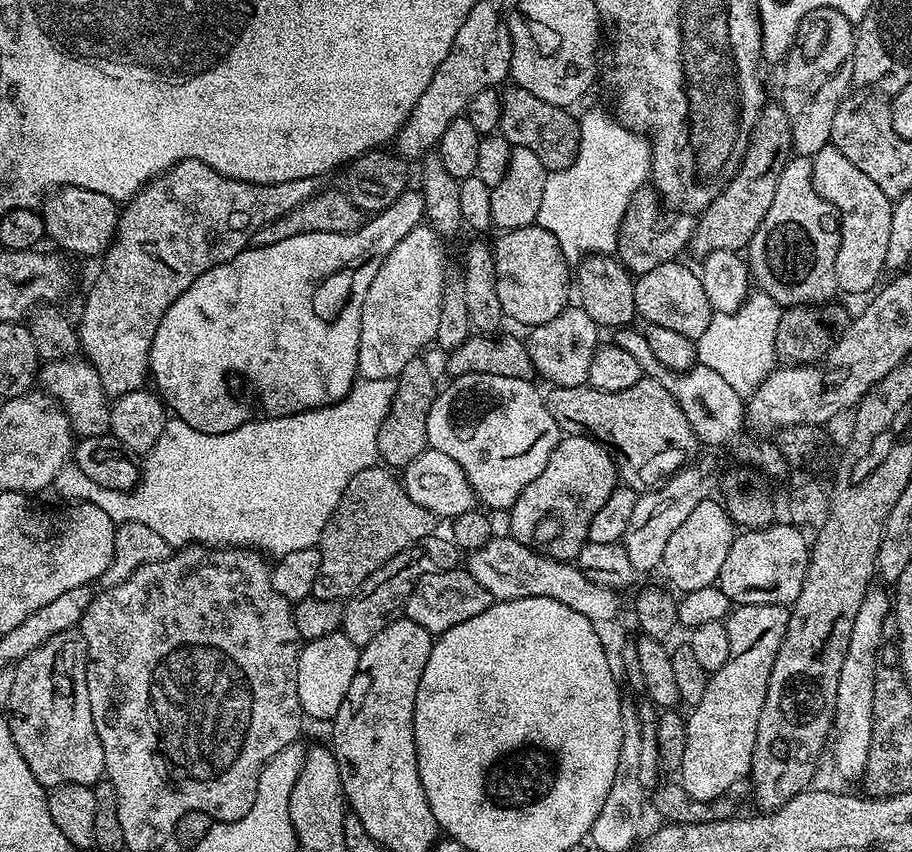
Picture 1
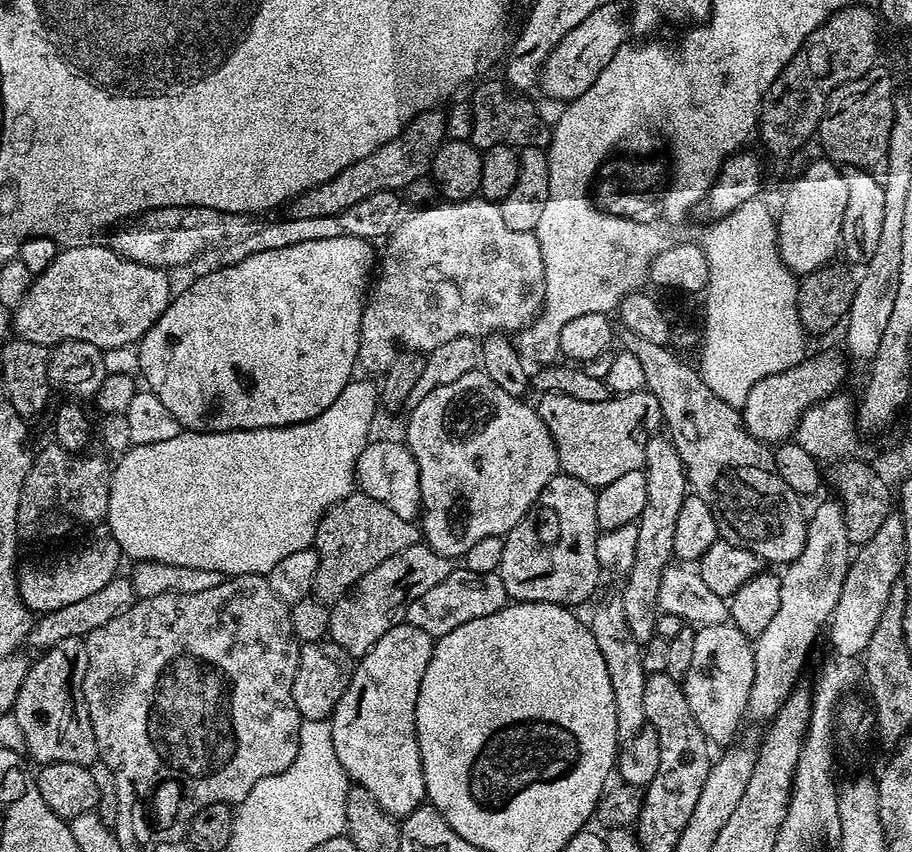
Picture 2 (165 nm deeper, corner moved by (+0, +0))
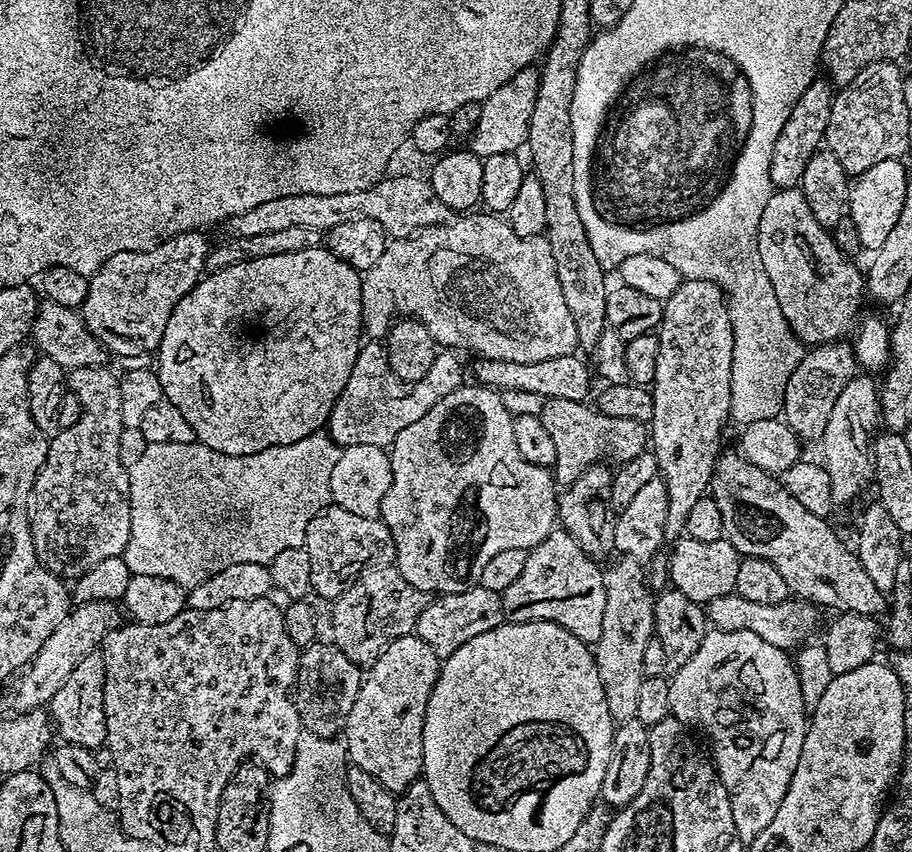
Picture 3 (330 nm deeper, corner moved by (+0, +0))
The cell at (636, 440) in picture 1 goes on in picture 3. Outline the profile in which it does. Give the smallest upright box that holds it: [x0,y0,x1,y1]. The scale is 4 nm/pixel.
[538,398,646,485]

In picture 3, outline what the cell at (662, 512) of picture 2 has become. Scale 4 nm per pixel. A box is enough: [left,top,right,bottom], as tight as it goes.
[650,278,732,525]

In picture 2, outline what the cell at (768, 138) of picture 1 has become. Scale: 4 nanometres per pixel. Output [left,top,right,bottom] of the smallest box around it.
[758,4,881,159]

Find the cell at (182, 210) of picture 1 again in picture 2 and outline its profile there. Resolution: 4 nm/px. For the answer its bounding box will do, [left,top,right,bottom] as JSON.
[290,110,444,218]

